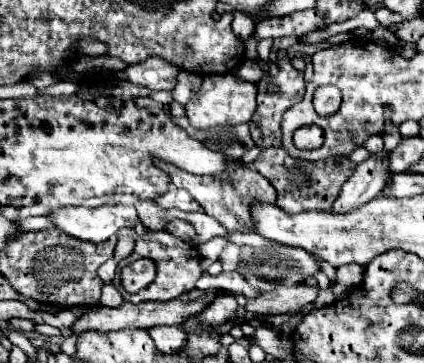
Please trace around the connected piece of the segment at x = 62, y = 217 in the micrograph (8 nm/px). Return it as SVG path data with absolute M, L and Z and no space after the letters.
M71 205L65 209L53 209L45 215L59 231L91 243L103 243L119 229L131 229L139 223L135 207L131 205L103 205L97 209Z

